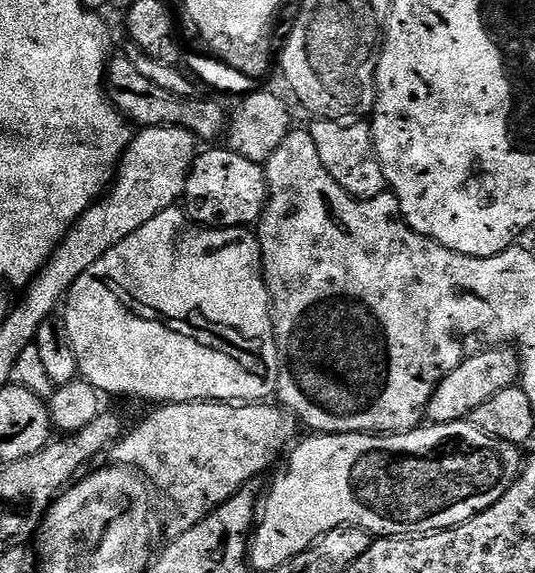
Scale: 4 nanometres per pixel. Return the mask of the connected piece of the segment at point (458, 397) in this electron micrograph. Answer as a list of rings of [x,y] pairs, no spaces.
[[[499,345],[480,355],[468,354],[457,369],[453,369],[435,386],[425,415],[431,423],[457,423],[466,420],[481,401],[501,393],[501,389],[516,386],[519,377],[519,356],[510,346]]]

